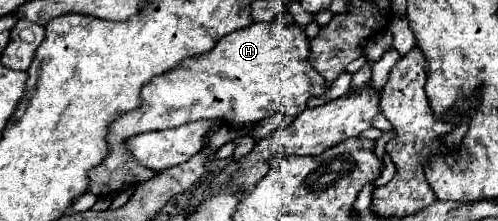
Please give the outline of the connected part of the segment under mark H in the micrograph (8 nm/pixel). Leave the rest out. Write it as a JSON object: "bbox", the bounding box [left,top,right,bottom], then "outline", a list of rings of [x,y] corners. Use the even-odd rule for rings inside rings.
{"bbox":[88,20,326,196],"outline":[[[278,20],[256,22],[242,30],[226,34],[208,54],[186,58],[176,70],[154,78],[142,88],[142,106],[124,114],[110,128],[110,156],[90,172],[88,192],[108,196],[122,186],[146,182],[154,170],[134,164],[126,152],[126,138],[150,132],[176,128],[194,120],[222,120],[226,124],[254,124],[282,112],[296,118],[312,96],[324,96],[326,82],[310,64],[310,38],[304,26],[280,24]]]}

